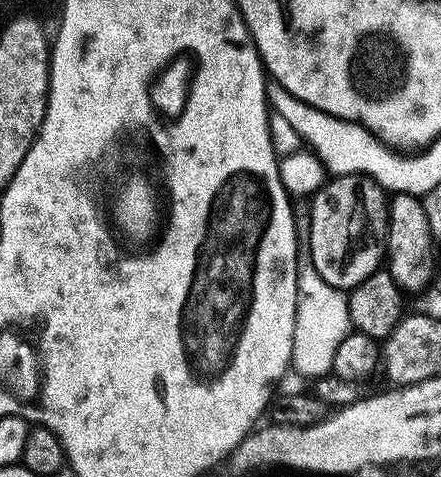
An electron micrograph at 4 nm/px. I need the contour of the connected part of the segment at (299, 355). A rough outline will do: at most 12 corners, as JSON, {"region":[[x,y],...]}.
{"region":[[297,249],[291,369],[334,367],[349,333],[348,294]]}

